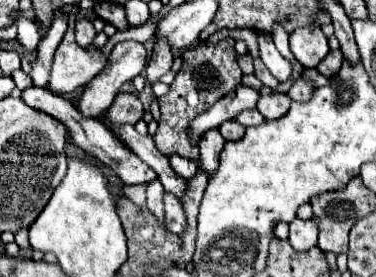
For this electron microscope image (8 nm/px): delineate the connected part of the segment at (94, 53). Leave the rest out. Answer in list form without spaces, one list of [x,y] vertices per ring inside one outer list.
[[[74,16],[68,20],[68,32],[64,34],[54,60],[48,80],[48,88],[54,94],[74,92],[80,86],[86,86],[106,64],[106,58],[100,50],[86,50],[74,40]]]

